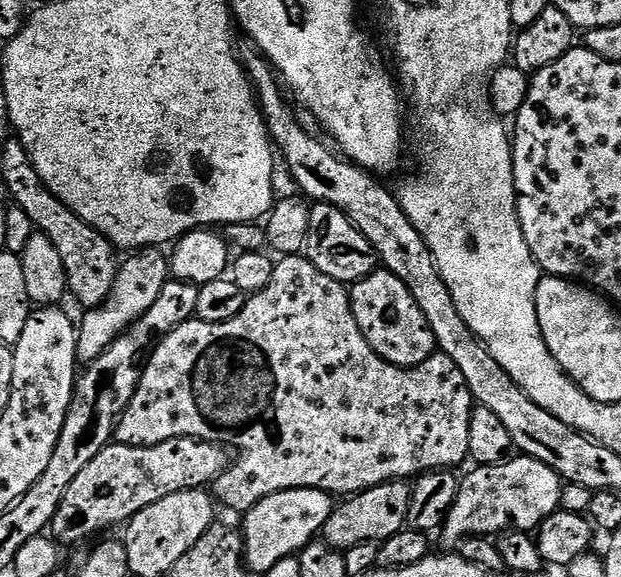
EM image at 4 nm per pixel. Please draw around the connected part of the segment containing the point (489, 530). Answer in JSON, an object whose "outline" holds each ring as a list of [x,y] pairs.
{"outline":[[[518,454],[499,465],[472,468],[466,479],[460,480],[455,505],[447,513],[439,536],[446,548],[456,548],[465,539],[474,537],[497,537],[512,529],[536,532],[542,521],[551,517],[561,506],[563,480],[551,465],[535,461],[529,455]]]}

